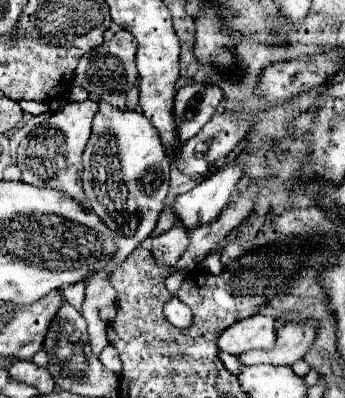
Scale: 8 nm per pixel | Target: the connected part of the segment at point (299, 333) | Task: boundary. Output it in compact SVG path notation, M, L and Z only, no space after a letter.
M299 321L299 325L281 325L277 327L275 349L269 351L247 351L239 359L245 365L271 363L271 365L293 365L297 359L307 353L311 341L317 337L319 325L315 321Z

